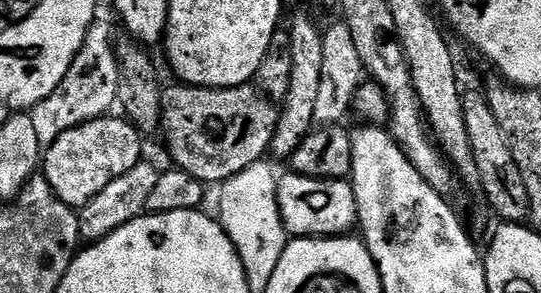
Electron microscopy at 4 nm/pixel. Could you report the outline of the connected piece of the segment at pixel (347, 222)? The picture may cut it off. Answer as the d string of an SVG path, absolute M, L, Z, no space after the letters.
M286 174L278 180L278 202L283 225L294 238L333 238L358 224L358 203L349 179L317 180Z

